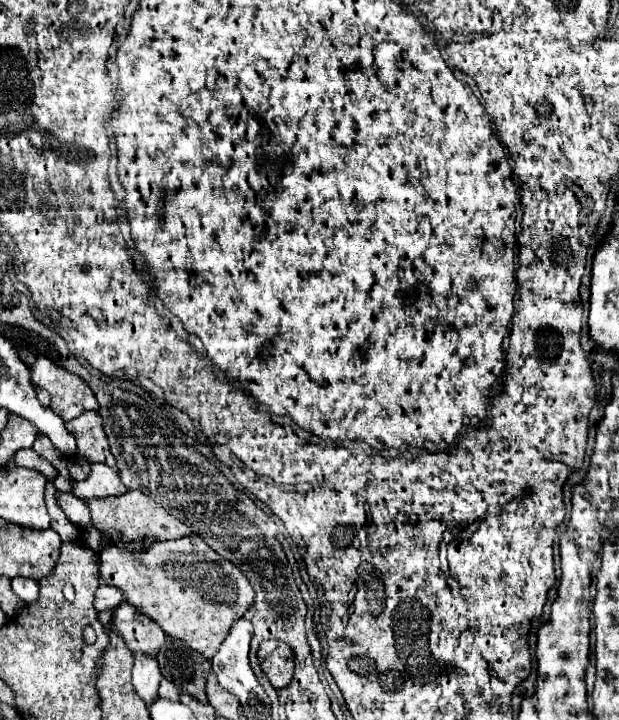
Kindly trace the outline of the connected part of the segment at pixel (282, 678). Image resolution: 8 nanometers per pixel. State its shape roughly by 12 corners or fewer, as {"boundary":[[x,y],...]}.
{"boundary":[[262,641],[260,665],[276,689],[292,681],[292,647]]}

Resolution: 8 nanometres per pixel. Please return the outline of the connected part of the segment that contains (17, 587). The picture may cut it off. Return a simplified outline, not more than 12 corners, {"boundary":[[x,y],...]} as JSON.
{"boundary":[[14,577],[12,589],[24,601],[38,599],[38,583],[26,577]]}

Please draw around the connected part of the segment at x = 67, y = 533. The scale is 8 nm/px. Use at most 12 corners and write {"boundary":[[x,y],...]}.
{"boundary":[[52,481],[46,485],[50,527],[62,541],[74,541],[78,529],[56,505]]}

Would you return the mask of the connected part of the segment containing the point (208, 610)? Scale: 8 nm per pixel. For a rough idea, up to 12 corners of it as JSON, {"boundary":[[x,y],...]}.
{"boundary":[[198,535],[110,545],[100,575],[208,659],[254,603]]}

